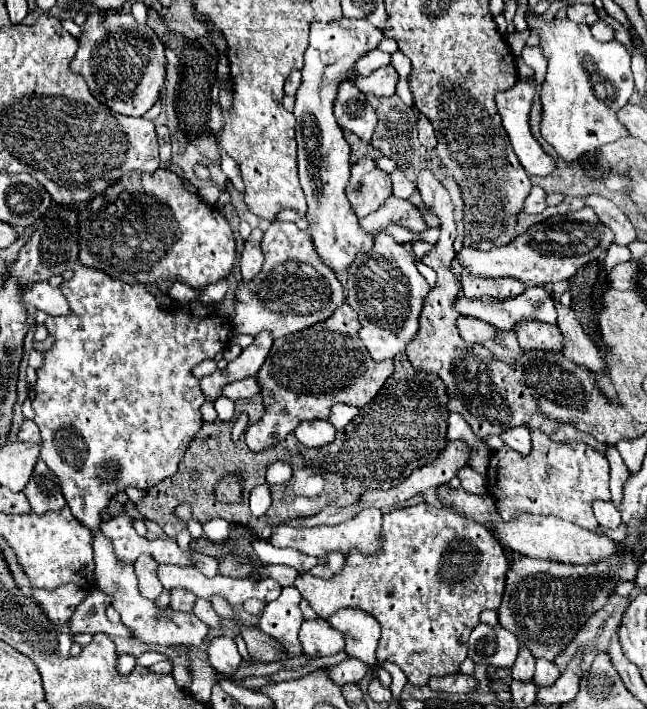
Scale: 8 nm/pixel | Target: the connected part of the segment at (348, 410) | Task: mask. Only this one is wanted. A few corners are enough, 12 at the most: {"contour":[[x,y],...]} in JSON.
{"contour":[[339,403],[331,409],[331,425],[343,429],[357,417],[357,407]]}

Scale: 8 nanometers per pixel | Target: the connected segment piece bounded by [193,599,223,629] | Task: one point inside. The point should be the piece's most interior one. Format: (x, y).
(204, 610)

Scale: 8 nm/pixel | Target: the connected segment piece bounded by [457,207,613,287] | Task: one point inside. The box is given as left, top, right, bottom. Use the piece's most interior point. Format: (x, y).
(552, 251)

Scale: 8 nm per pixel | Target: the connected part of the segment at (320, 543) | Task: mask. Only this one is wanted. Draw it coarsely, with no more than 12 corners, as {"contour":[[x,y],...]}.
{"contour":[[381,511],[339,525],[273,525],[271,545],[327,565],[329,551],[381,553]]}

